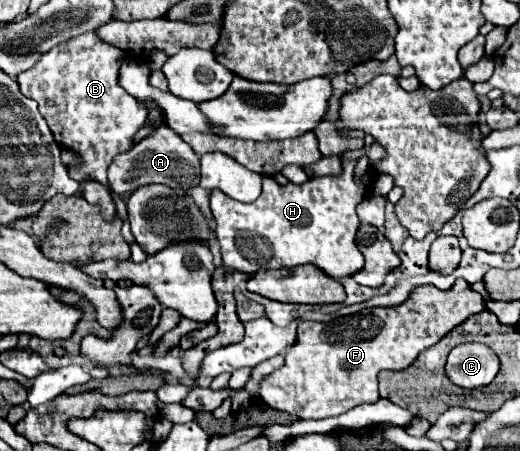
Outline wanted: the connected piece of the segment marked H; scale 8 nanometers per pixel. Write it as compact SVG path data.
M355 161L343 163L343 173L339 177L311 177L307 183L301 185L279 185L275 177L263 177L263 193L253 203L231 201L231 197L219 193L219 189L213 189L211 211L217 221L215 233L221 245L223 267L253 275L259 269L281 269L313 263L333 279L341 279L343 275L353 275L355 271L359 271L363 267L363 255L355 245L355 233L359 229L359 217L355 209L367 195L371 195L375 173L373 169L369 169L365 179L355 183L353 169Z

